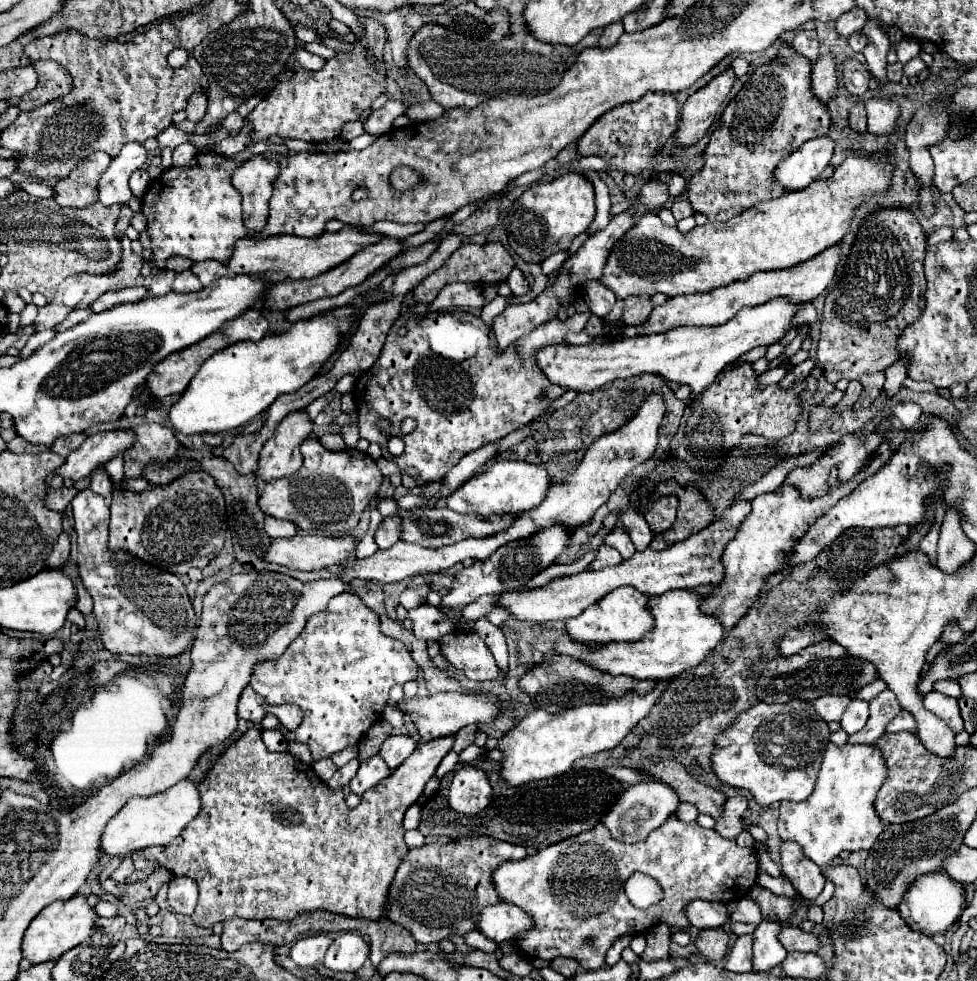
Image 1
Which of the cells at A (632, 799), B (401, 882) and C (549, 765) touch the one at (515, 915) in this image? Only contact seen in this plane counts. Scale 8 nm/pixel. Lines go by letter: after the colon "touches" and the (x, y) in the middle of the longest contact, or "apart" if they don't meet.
A: apart
B: touches (481, 910)
C: apart

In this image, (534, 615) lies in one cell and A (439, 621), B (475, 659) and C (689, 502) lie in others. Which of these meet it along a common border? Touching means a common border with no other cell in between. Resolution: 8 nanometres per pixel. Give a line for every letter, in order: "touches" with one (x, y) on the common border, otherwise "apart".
A: apart
B: apart
C: touches (681, 540)

